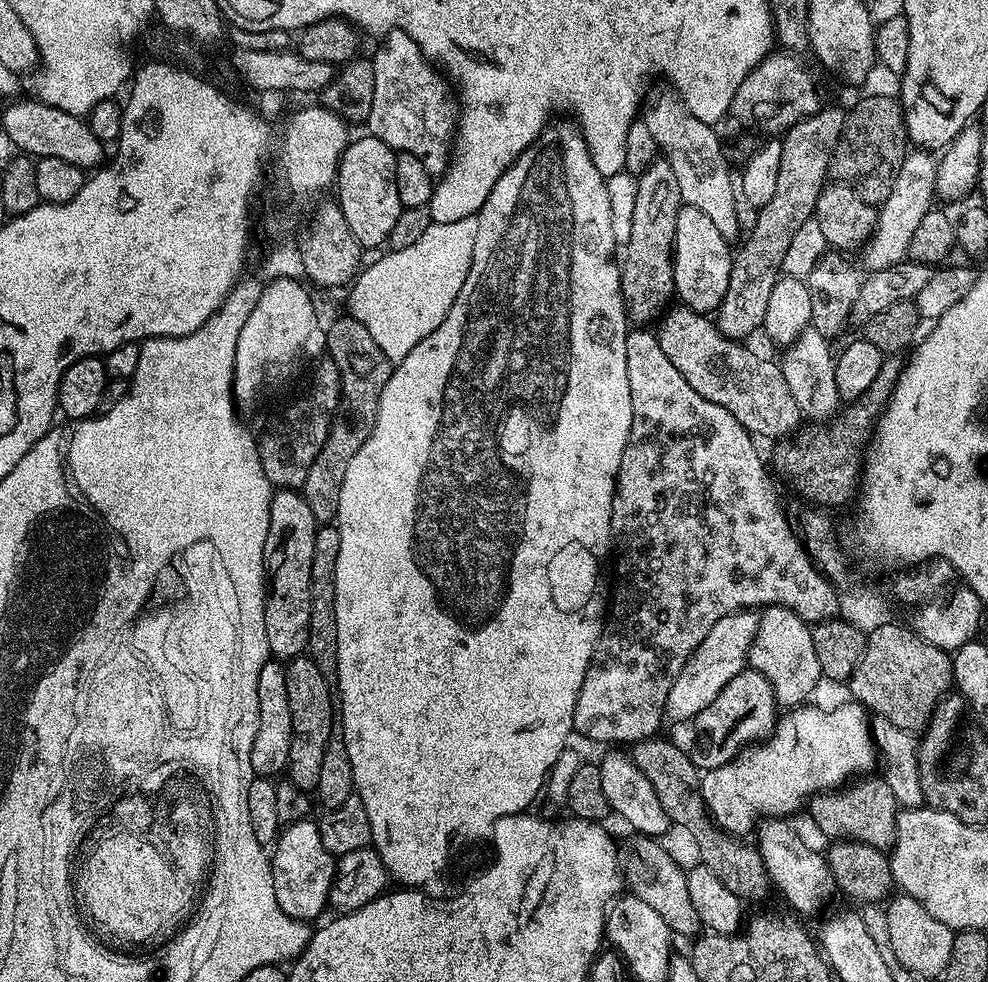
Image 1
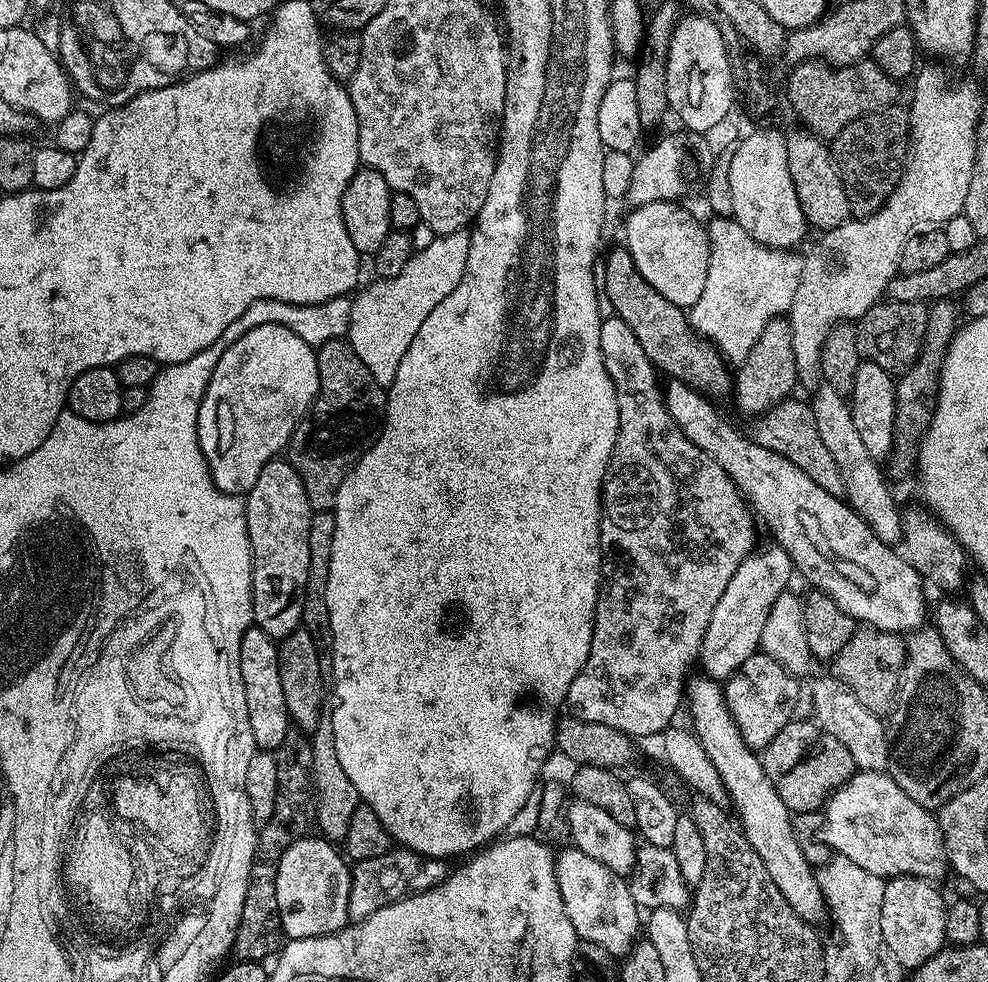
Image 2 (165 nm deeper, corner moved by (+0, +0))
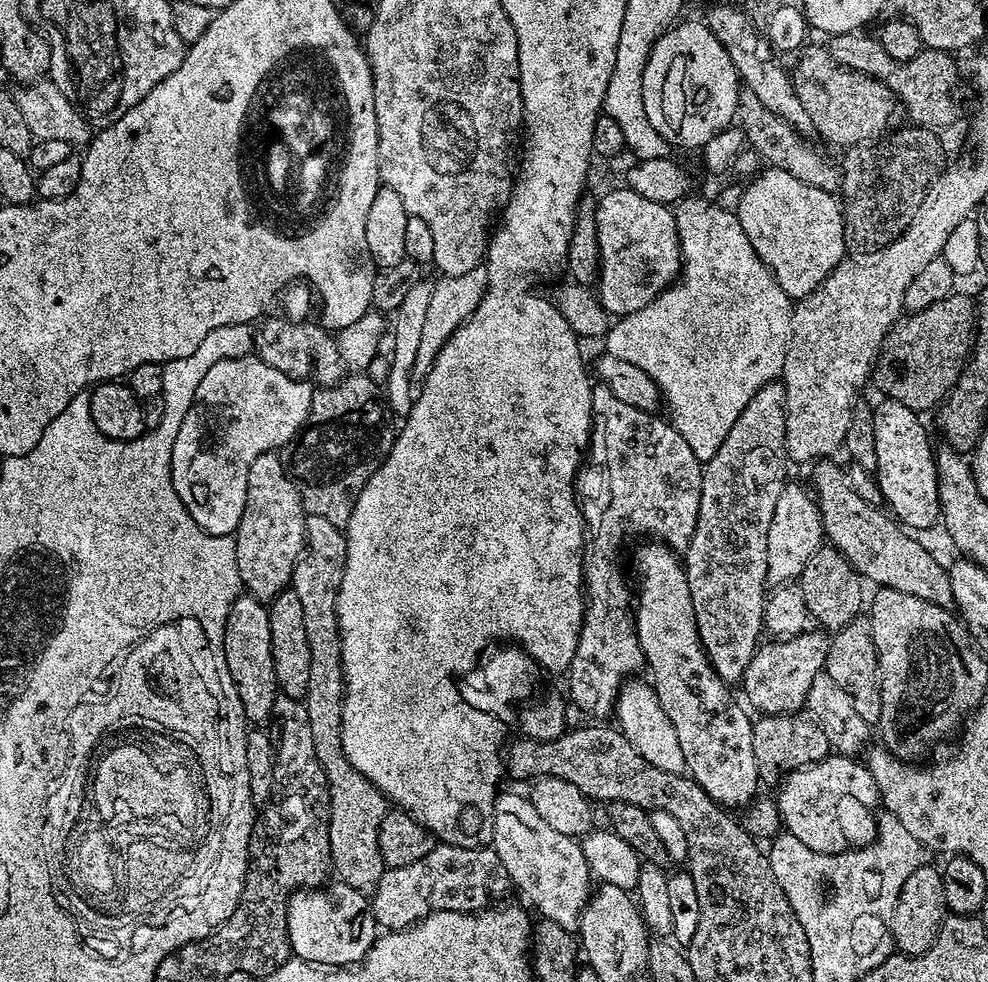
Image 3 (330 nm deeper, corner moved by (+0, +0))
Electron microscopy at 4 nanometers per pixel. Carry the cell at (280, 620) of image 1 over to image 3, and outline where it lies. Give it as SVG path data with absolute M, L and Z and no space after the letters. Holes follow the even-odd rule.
M279 451L258 454L250 466L246 506L236 527L236 561L240 583L261 602L271 602L293 583L296 564L305 553L307 519L304 498Z

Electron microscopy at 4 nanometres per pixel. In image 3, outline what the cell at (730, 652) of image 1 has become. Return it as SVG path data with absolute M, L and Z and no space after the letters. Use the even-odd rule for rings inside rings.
M785 483L778 506L774 506L774 522L770 526L768 579L776 586L803 577L806 562L810 562L816 549L826 540L824 518L815 495L807 487L804 489L802 485L792 483Z

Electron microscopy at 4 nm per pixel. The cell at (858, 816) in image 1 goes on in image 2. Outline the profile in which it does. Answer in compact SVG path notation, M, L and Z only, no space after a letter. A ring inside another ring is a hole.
M793 719L762 752L764 773L793 814L816 812L819 808L821 811L827 805L828 797L858 772L854 758L833 734L828 734L816 722L807 724L800 719Z

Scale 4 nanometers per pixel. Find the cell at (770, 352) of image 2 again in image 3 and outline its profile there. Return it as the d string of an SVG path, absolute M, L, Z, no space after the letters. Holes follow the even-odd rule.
M773 382L762 386L758 390L758 394L754 394L754 398L746 406L746 410L742 410L742 414L738 418L738 422L734 422L734 426L730 430L730 434L724 439L724 445L716 452L716 457L710 461L710 499L707 501L706 507L701 511L700 523L696 525L696 533L692 535L692 539L688 541L686 549L686 571L688 574L688 585L690 586L690 594L692 601L696 607L696 619L700 621L700 628L703 637L706 639L706 647L709 655L714 659L717 672L729 682L743 681L745 679L748 663L752 661L752 657L758 651L758 643L756 639L760 636L760 631L765 631L764 608L766 605L766 591L764 592L764 584L769 583L768 579L768 543L770 542L770 526L774 522L774 506L778 506L778 498L782 494L784 485L789 479L788 464L790 465L790 457L788 454L788 439L786 438L786 428L788 426L788 389L783 383Z

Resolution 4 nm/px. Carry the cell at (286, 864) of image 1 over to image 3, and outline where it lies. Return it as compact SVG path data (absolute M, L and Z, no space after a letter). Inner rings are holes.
M335 883L329 888L308 886L292 893L288 900L288 941L299 959L309 960L312 964L355 966L368 955L378 925L365 893L350 884Z

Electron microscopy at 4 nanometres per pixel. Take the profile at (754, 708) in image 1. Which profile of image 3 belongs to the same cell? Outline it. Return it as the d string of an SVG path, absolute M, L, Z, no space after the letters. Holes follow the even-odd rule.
M809 630L792 640L776 640L759 649L748 663L742 687L760 714L796 714L807 705L816 677L825 671L830 647L829 633Z

